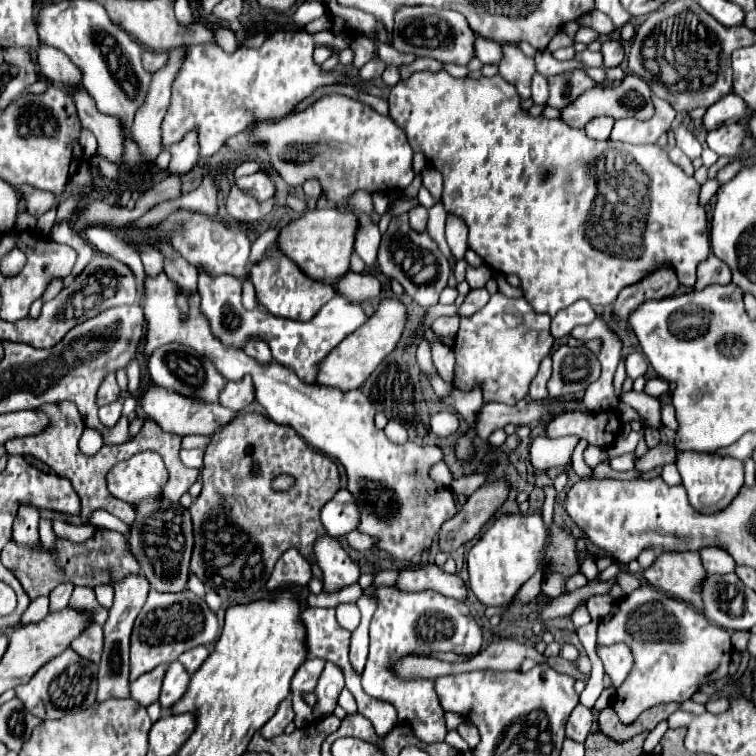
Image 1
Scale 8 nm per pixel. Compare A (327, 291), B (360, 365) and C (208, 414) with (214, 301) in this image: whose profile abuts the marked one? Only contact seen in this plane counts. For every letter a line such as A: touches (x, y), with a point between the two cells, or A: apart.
A: touches (295, 319)
B: touches (336, 346)
C: apart

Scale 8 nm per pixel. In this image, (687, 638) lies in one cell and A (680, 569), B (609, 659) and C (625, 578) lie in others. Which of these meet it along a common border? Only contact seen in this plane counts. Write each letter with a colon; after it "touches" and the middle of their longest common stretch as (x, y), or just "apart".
A: touches (673, 597)
B: touches (631, 654)
C: touches (635, 588)

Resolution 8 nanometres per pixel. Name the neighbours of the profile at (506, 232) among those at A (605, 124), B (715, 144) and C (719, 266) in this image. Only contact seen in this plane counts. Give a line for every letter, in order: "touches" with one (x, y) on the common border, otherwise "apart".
A: touches (599, 140)
B: apart
C: touches (696, 270)

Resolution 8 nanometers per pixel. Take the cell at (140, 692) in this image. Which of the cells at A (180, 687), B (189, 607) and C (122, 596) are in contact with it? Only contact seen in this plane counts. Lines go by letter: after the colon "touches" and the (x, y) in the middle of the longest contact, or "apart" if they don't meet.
A: touches (162, 682)
B: touches (148, 672)
C: touches (130, 689)

